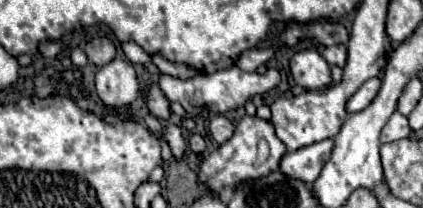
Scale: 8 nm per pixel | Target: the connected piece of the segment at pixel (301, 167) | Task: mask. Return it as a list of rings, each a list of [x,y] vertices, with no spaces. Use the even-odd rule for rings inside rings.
[[[324,139],[320,143],[286,153],[280,161],[280,171],[284,175],[288,175],[290,179],[314,183],[324,167],[324,163],[330,159],[332,145],[334,145],[334,139]]]

